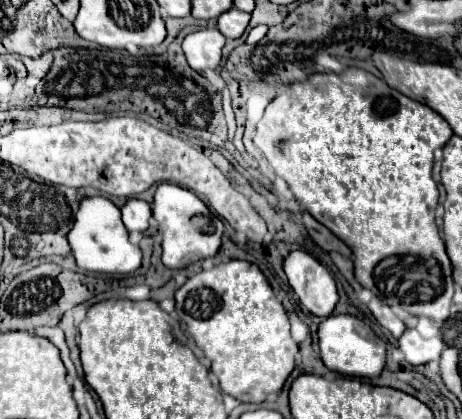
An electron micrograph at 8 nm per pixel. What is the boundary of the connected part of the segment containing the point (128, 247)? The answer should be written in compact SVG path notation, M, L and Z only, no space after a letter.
M104 196L80 200L72 230L68 232L68 244L78 268L88 274L128 274L140 268L142 252L128 240L128 230L120 218L120 208Z

